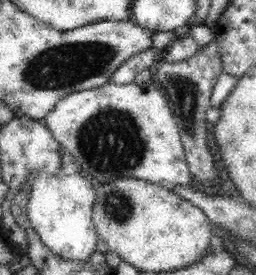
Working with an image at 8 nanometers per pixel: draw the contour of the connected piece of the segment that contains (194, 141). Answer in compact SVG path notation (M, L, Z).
M216 40L208 46L199 47L198 52L183 60L182 62L168 62L160 57L157 64L152 68L152 78L159 80L160 87L166 93L167 100L170 103L171 112L174 113L175 120L179 125L181 133L181 141L185 150L185 157L190 164L190 173L194 176L194 180L200 180L198 184L208 184L214 186L218 178L216 174L216 166L214 158L212 158L212 150L210 148L210 134L208 134L206 110L210 108L211 94L223 72L223 66L219 54L218 44Z

